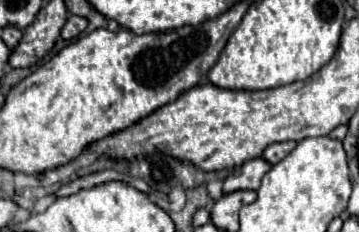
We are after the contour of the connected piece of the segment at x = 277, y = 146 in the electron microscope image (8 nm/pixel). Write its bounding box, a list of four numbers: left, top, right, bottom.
[262,141,296,165]

